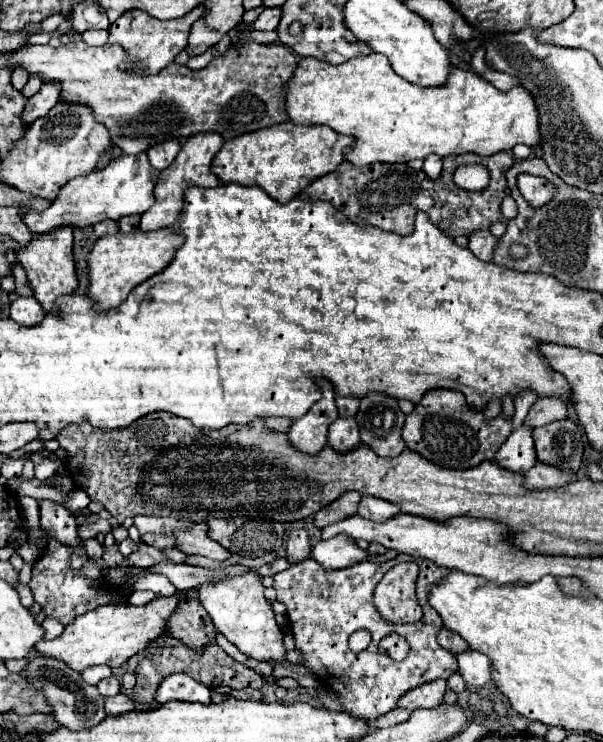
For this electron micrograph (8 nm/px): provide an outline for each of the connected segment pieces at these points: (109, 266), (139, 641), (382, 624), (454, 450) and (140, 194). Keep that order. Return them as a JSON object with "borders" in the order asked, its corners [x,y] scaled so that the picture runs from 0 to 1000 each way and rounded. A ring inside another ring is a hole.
{"borders":[[[[272,307],[259,313],[212,313],[212,315],[189,315],[166,321],[146,350],[149,361],[149,388],[146,399],[159,404],[159,415],[192,415],[202,410],[219,388],[245,377],[249,372],[269,367],[282,350],[289,350],[289,337],[302,332],[302,315],[289,307]]],[[[255,806],[239,817],[219,814],[192,814],[192,817],[163,817],[163,822],[149,822],[136,830],[126,830],[109,846],[106,854],[86,865],[66,863],[60,868],[60,879],[70,884],[86,884],[109,892],[119,903],[136,906],[149,898],[206,898],[222,881],[239,876],[252,863],[262,863],[279,849],[279,836],[285,825],[295,819],[299,806]]],[[[660,747],[653,755],[633,760],[597,757],[567,768],[541,768],[517,752],[507,752],[471,771],[461,771],[451,779],[461,811],[474,814],[474,827],[481,833],[484,854],[491,860],[491,873],[504,881],[504,898],[514,900],[544,927],[561,935],[564,949],[584,965],[614,970],[657,954],[660,941],[677,930],[726,914],[740,916],[756,906],[756,889],[750,879],[736,876],[723,865],[723,854],[733,846],[733,836],[726,825],[713,819],[710,811],[713,792],[720,787],[730,787],[743,774],[743,765],[723,763],[706,752]],[[660,757],[690,757],[697,763],[693,809],[703,822],[703,833],[690,841],[647,841],[630,830],[630,825],[624,825],[617,811],[617,801],[627,782],[633,782],[633,776]],[[597,846],[617,852],[617,865],[610,876],[584,881],[584,876],[577,873],[577,857]],[[650,852],[670,857],[680,868],[680,879],[667,892],[653,892],[627,879],[627,865]]],[[[756,526],[710,528],[700,542],[673,561],[667,590],[677,606],[693,609],[706,620],[736,631],[786,631],[803,620],[819,620],[826,604],[846,588],[846,566],[833,558],[823,566],[806,566],[799,555],[776,550],[773,536]]],[[[232,205],[226,210],[202,208],[189,213],[172,229],[159,229],[109,245],[83,280],[66,288],[56,283],[36,288],[36,299],[53,315],[63,315],[103,307],[103,302],[116,302],[119,307],[139,307],[169,296],[199,296],[216,288],[239,288],[255,275],[252,256],[262,235],[265,232],[249,224],[242,205]]]]}

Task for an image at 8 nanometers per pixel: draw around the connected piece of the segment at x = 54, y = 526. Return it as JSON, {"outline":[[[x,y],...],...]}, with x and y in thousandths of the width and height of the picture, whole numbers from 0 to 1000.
{"outline":[[[63,674],[63,682],[66,682],[66,709],[73,714],[86,714],[83,720],[90,720],[90,725],[109,736],[129,739],[136,733],[136,728],[126,720],[126,698],[116,687],[83,674]]]}

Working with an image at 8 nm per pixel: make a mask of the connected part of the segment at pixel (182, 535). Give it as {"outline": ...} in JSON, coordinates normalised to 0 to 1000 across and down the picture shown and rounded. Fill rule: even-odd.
{"outline":[[[332,704],[325,706],[315,717],[295,717],[292,720],[292,733],[295,733],[295,741],[308,744],[308,747],[328,747],[328,749],[338,749],[352,757],[375,757],[385,747],[368,739],[362,730],[348,728],[345,720],[342,720],[342,706]]]}

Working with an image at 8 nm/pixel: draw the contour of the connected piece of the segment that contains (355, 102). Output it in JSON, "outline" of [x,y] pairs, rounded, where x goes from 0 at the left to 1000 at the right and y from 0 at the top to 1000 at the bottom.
{"outline":[[[633,73],[584,78],[561,89],[501,78],[488,102],[474,111],[474,154],[488,167],[537,167],[561,181],[587,183],[587,194],[570,202],[570,216],[590,226],[620,218],[680,218],[687,213],[706,213],[710,208],[746,210],[786,205],[813,210],[833,202],[846,205],[856,194],[892,197],[892,148],[872,119],[859,116],[836,127],[789,97],[766,92],[750,92],[736,116],[700,119],[663,105]]]}

